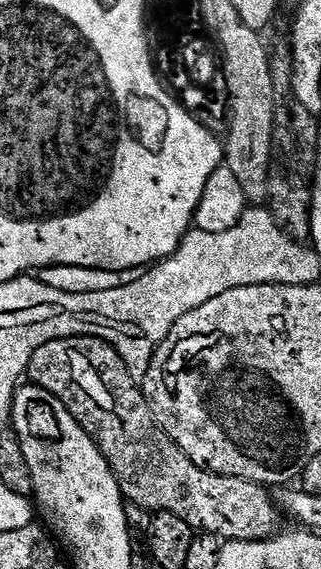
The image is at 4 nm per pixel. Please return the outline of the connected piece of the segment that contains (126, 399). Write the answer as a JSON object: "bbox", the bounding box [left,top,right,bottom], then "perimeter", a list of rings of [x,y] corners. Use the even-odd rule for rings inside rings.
{"bbox":[27,338,282,542],"perimeter":[[[60,338],[51,340],[35,352],[27,371],[32,385],[51,392],[75,416],[75,420],[93,437],[99,452],[107,460],[121,493],[130,503],[142,506],[148,512],[171,512],[180,516],[193,526],[194,531],[202,534],[216,534],[222,540],[231,542],[261,542],[264,538],[278,533],[282,511],[268,489],[259,482],[213,474],[199,468],[174,444],[171,436],[153,418],[151,408],[145,399],[145,391],[127,372],[127,364],[113,346],[108,346],[98,338]]]}

